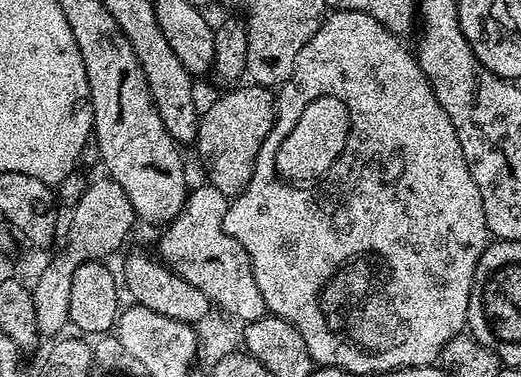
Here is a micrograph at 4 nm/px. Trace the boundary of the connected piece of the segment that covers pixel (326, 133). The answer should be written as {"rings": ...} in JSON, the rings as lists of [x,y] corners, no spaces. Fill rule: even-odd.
{"rings":[[[319,97],[303,109],[295,129],[284,139],[277,154],[277,174],[286,183],[313,185],[324,179],[331,165],[339,157],[341,148],[349,141],[349,114],[347,105],[339,97]]]}

